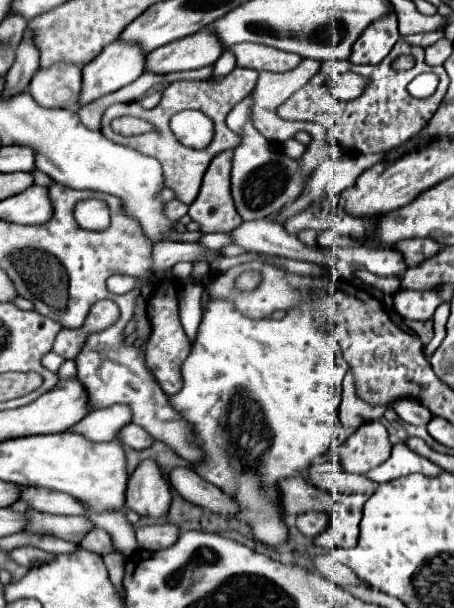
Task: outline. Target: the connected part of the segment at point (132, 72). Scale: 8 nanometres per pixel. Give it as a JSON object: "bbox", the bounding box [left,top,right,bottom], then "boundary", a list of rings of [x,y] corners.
{"bbox":[79,39,147,105],"boundary":[[[121,39],[109,43],[99,57],[83,67],[83,91],[79,105],[135,81],[145,71],[145,59],[147,53],[137,43],[125,43]]]}

